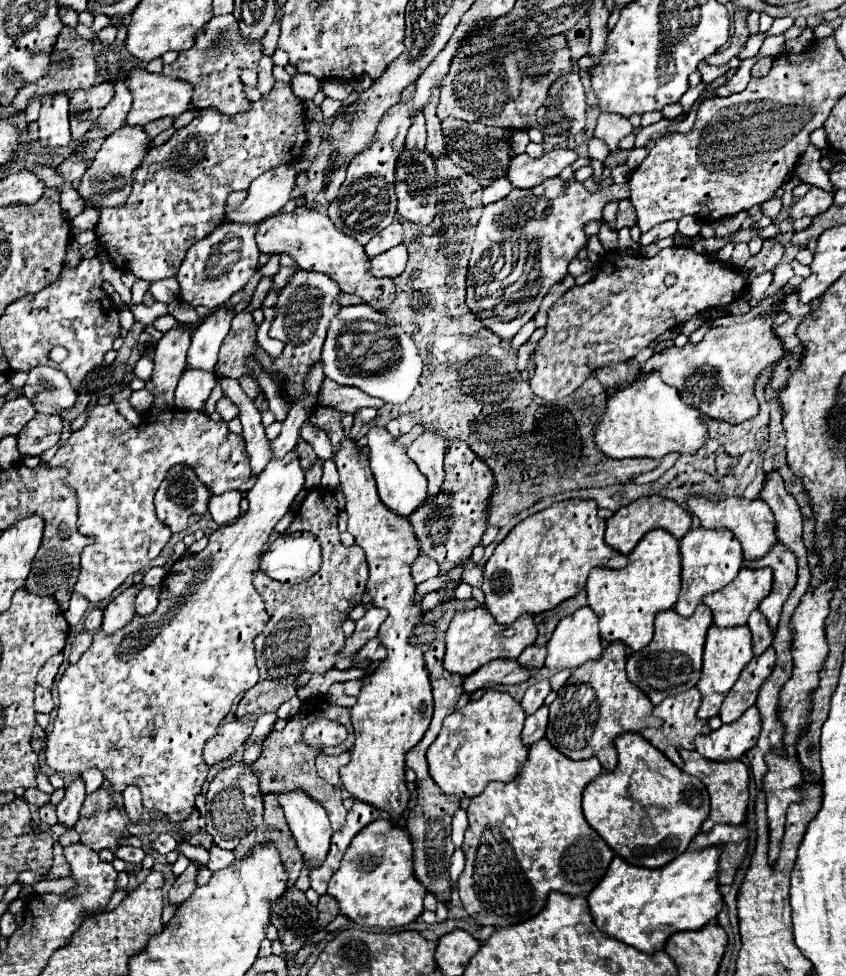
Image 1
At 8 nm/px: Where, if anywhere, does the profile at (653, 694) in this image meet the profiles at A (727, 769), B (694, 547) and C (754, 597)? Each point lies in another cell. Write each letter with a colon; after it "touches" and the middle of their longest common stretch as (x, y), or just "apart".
A: apart
B: touches (689, 615)
C: touches (710, 609)

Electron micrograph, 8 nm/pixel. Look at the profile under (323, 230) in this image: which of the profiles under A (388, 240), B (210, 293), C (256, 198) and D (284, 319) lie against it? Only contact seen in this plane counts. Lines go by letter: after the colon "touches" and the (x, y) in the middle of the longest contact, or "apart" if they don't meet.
A: touches (364, 252)
B: touches (256, 240)
C: touches (268, 217)
D: touches (325, 274)

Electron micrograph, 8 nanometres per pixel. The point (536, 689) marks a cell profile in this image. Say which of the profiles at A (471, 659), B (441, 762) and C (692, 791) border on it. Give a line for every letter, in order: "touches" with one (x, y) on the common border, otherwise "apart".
A: apart
B: touches (522, 708)
C: apart

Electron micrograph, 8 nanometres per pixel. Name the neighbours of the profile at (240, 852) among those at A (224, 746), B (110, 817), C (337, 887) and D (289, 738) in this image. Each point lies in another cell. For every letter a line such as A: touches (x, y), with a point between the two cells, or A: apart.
A: apart
B: apart
C: apart
D: touches (269, 792)

